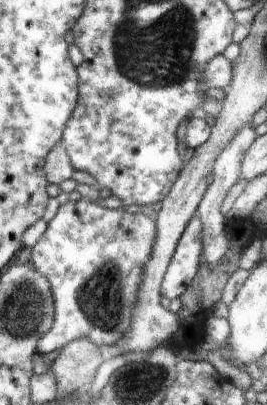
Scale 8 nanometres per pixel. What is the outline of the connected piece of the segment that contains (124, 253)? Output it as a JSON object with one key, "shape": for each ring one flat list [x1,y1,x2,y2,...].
{"shape":[[83,199,69,200,60,205,46,231,31,248,30,264,49,281,54,299,53,325,37,341,36,353,43,355,63,349,75,339,87,339,106,352,120,345,121,337,131,325,131,309,135,305,143,267,151,257,155,237,155,221,146,214,112,210]]}

